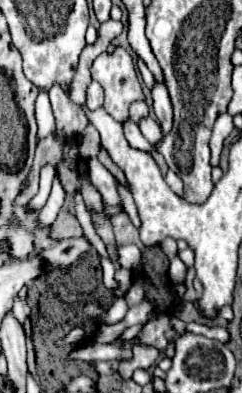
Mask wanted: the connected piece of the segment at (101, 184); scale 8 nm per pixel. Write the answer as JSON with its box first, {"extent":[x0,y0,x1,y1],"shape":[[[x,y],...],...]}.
{"extent":[88,159,120,205],"shape":[[[88,159],[88,173],[90,173],[90,181],[102,193],[104,203],[120,205],[120,197],[118,197],[118,191],[116,191],[116,181],[114,181],[112,173],[98,159]]]}

